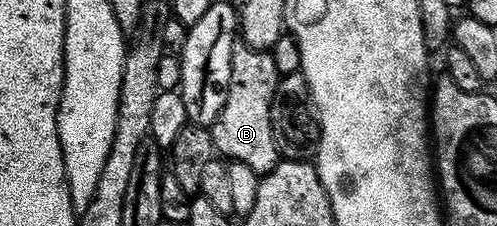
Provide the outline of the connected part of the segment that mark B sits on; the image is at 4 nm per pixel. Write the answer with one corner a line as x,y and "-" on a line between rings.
241,41
235,42
228,97
224,101
224,109
220,109
220,117
216,117
216,121
209,126
215,152
223,160
248,165
248,169
260,177
267,175
280,161
270,120
272,97
276,93
279,78
276,61
269,51
252,49

